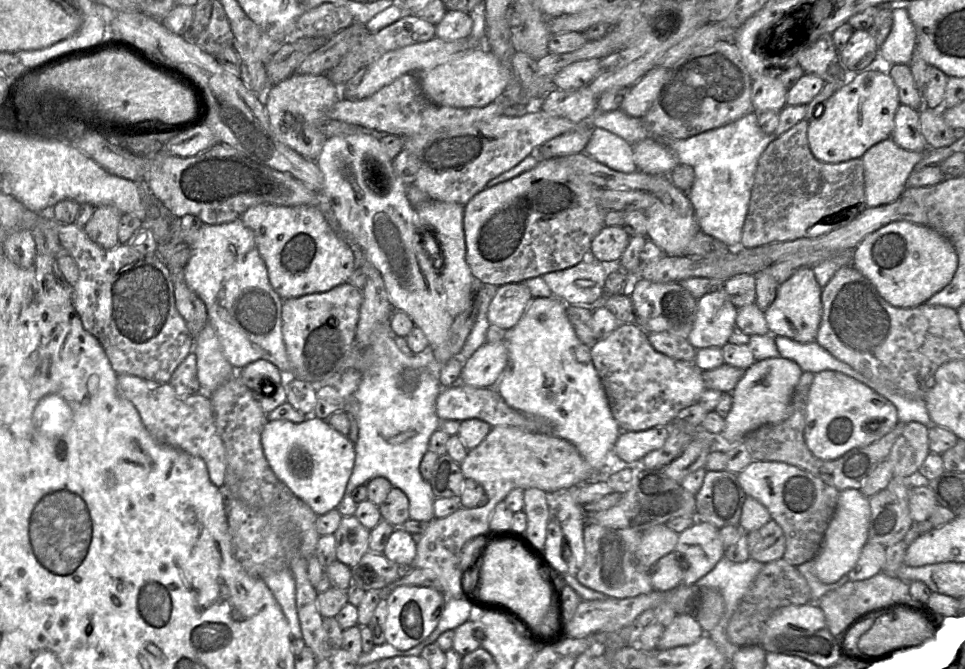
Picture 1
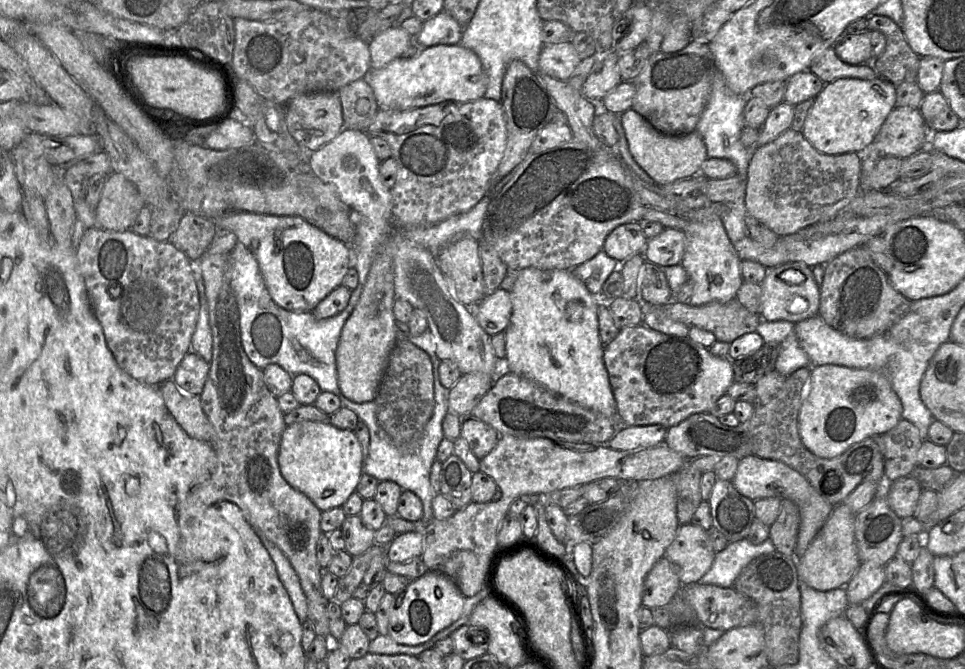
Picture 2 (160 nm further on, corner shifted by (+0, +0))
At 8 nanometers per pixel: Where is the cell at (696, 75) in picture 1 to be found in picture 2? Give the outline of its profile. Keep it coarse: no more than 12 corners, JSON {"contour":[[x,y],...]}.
{"contour":[[705,42],[658,51],[632,110],[658,132],[696,130],[718,72]]}

